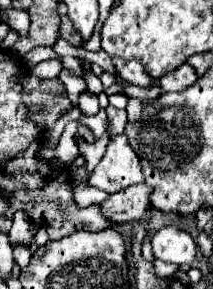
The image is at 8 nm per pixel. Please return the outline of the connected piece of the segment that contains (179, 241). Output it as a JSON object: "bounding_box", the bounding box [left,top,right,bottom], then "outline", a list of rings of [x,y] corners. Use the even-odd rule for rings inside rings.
{"bounding_box":[151,225,197,265],"outline":[[[175,225],[159,229],[153,235],[151,243],[153,243],[153,255],[157,259],[175,265],[183,265],[183,263],[189,265],[197,253],[197,245],[193,237]]]}

